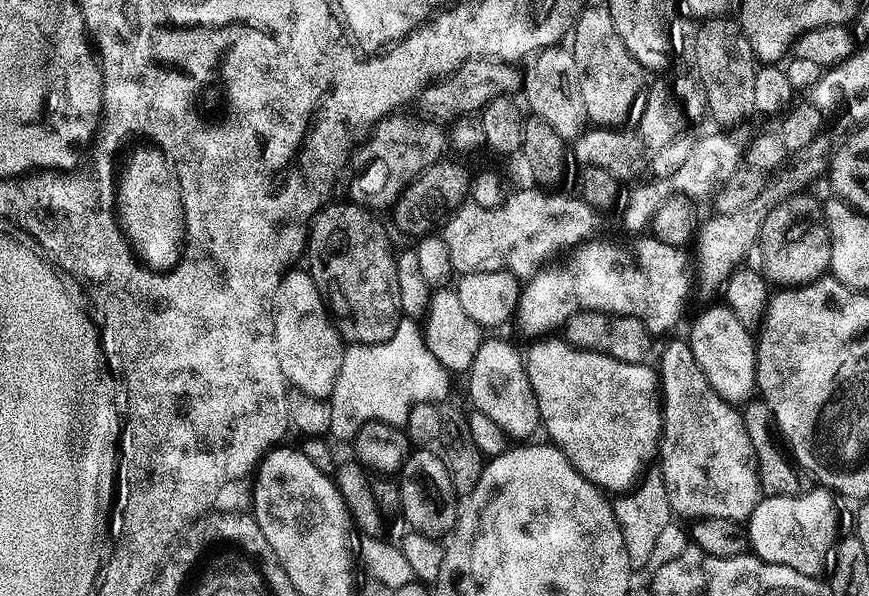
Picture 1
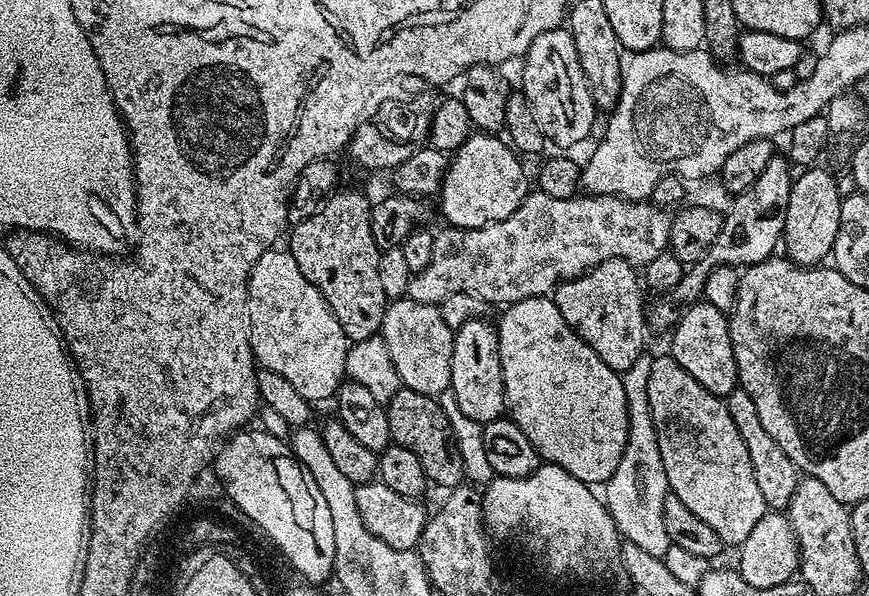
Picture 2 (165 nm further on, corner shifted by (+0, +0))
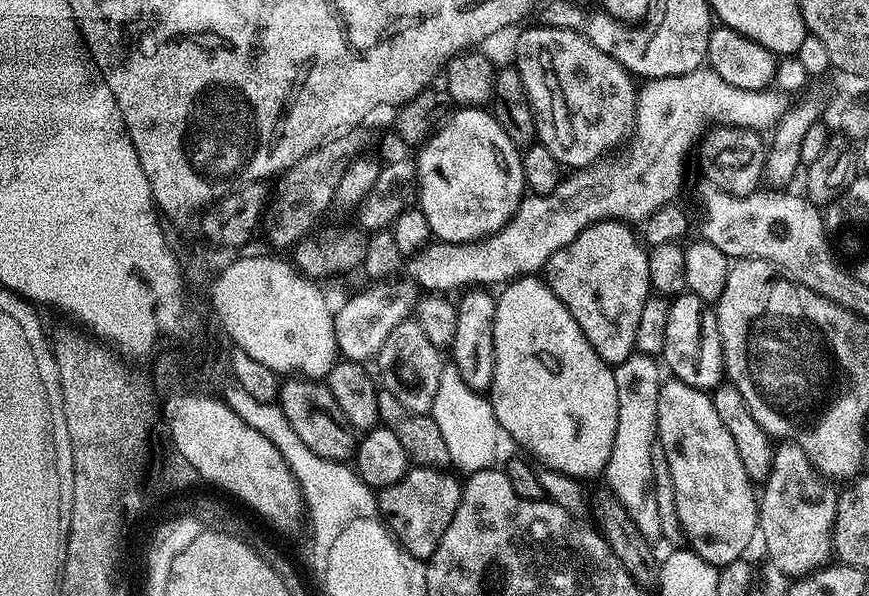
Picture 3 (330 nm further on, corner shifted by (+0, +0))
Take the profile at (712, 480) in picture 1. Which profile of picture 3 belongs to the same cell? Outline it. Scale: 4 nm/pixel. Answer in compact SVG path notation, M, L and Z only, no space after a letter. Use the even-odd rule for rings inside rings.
M665 379L658 394L656 435L670 464L677 520L691 551L717 566L741 559L758 536L758 492L738 459L734 438L714 410L711 395L681 380Z

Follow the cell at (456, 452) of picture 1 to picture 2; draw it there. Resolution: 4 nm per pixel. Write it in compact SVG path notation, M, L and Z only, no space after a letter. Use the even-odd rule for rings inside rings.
M402 386L387 401L386 407L390 418L392 444L402 446L410 450L410 454L415 454L418 462L422 462L424 475L433 485L437 484L443 490L461 487L466 480L463 458L439 399Z

